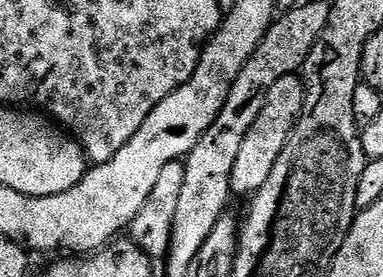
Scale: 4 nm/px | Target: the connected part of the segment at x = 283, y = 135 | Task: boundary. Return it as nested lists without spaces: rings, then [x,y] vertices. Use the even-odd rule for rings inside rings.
[[[298,74],[281,77],[281,81],[277,81],[273,89],[269,89],[265,97],[265,109],[261,109],[257,121],[249,125],[249,133],[245,133],[245,142],[237,152],[237,162],[234,163],[231,174],[232,196],[254,196],[261,185],[269,181],[269,173],[273,173],[273,165],[277,165],[277,157],[281,157],[281,149],[285,149],[295,122],[303,111],[304,94],[305,83]]]

